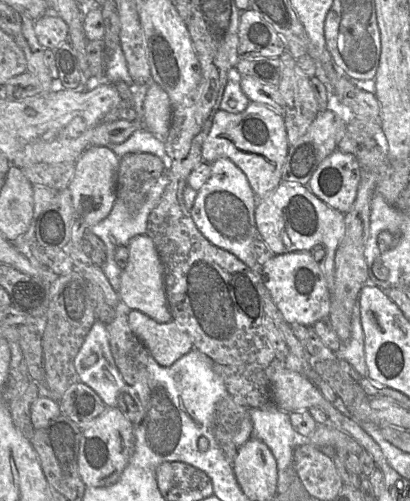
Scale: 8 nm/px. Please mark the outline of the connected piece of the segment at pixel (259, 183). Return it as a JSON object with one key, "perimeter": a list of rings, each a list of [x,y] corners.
{"perimeter":[[[250,102],[243,112],[234,114],[219,110],[215,114],[211,130],[202,145],[202,157],[208,164],[219,159],[232,161],[246,175],[259,201],[282,183],[282,169],[289,145],[283,116],[262,104]]]}

